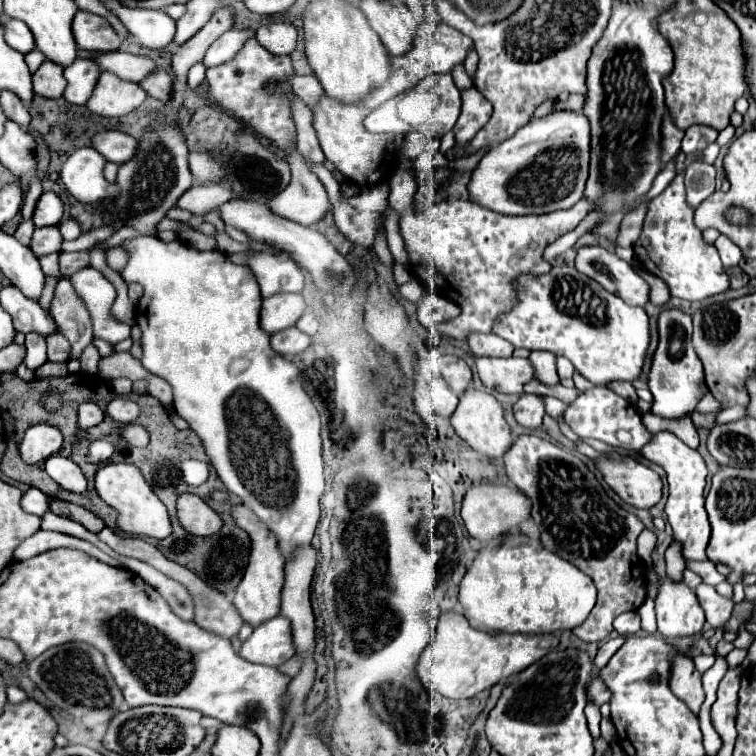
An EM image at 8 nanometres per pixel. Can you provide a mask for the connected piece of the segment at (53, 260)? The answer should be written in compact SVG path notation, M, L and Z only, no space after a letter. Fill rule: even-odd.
M59 253L45 255L45 257L41 257L39 261L41 261L41 268L45 276L60 278Z

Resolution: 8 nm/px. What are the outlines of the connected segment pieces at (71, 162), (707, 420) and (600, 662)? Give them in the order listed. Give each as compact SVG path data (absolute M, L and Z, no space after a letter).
M91 147L77 149L61 169L61 181L65 189L81 203L97 203L103 199L117 199L117 183L109 183L103 177L105 159Z
M695 411L695 413L691 415L691 419L693 419L695 427L711 429L711 427L715 425L715 413L699 413L699 411Z
M615 637L615 639L609 639L609 641L605 641L605 643L601 643L601 647L599 647L599 651L597 651L597 655L593 660L594 666L597 669L602 669L611 659L611 655L621 647L625 643L625 637Z

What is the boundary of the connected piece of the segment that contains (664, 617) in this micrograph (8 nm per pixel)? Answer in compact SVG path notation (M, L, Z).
M663 579L655 599L657 629L663 637L699 635L705 625L705 613L699 607L697 595L683 581Z

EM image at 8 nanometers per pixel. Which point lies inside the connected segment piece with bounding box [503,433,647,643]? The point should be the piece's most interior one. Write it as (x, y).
(577, 520)

